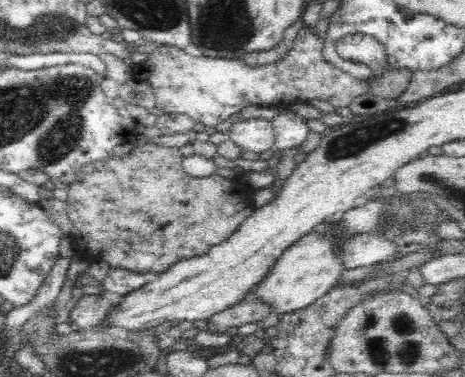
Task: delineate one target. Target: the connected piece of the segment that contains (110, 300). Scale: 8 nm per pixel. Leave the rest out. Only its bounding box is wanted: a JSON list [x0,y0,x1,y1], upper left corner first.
[69,293,122,330]

